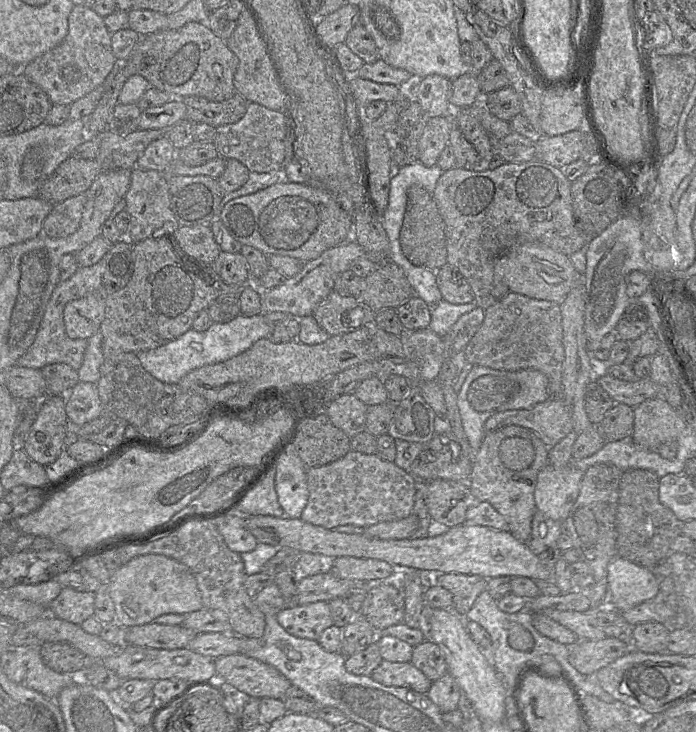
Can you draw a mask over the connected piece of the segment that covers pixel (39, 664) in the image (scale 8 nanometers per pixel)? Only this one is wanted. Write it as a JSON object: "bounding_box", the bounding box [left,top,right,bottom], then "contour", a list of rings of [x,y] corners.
{"bounding_box":[13,647,77,699],"contour":[[[18,647],[13,649],[18,650],[18,655],[26,665],[26,674],[22,682],[26,687],[41,693],[49,699],[56,699],[64,688],[77,683],[76,675],[58,673],[47,667],[42,661],[39,647]]]}

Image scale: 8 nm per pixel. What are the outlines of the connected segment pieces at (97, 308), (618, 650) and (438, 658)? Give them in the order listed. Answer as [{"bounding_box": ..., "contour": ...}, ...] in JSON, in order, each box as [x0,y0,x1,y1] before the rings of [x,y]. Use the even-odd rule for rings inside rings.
[{"bounding_box":[63,290,105,339],"contour":[[[95,290],[68,302],[63,312],[67,336],[71,339],[89,339],[96,334],[105,317],[105,303],[103,290]]]},{"bounding_box":[569,637,631,676],"contour":[[[611,637],[601,640],[579,639],[569,649],[569,662],[580,674],[594,676],[598,670],[625,655],[631,648],[631,643]]]},{"bounding_box":[411,641,448,682],"contour":[[[424,641],[414,647],[411,663],[434,682],[448,673],[440,647],[432,641]]]}]

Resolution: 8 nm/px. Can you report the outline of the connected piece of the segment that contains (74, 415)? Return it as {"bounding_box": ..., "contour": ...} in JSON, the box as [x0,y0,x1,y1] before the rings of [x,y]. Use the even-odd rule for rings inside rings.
{"bounding_box":[65,381,104,424],"contour":[[[79,381],[67,394],[65,412],[67,419],[78,424],[98,418],[104,411],[96,384]]]}

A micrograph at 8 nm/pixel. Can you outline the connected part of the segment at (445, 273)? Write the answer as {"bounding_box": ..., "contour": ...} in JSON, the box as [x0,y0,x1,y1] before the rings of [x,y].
{"bounding_box":[435,263,475,304],"contour":[[[446,263],[435,273],[443,300],[451,304],[468,304],[475,301],[471,286],[457,268]]]}

